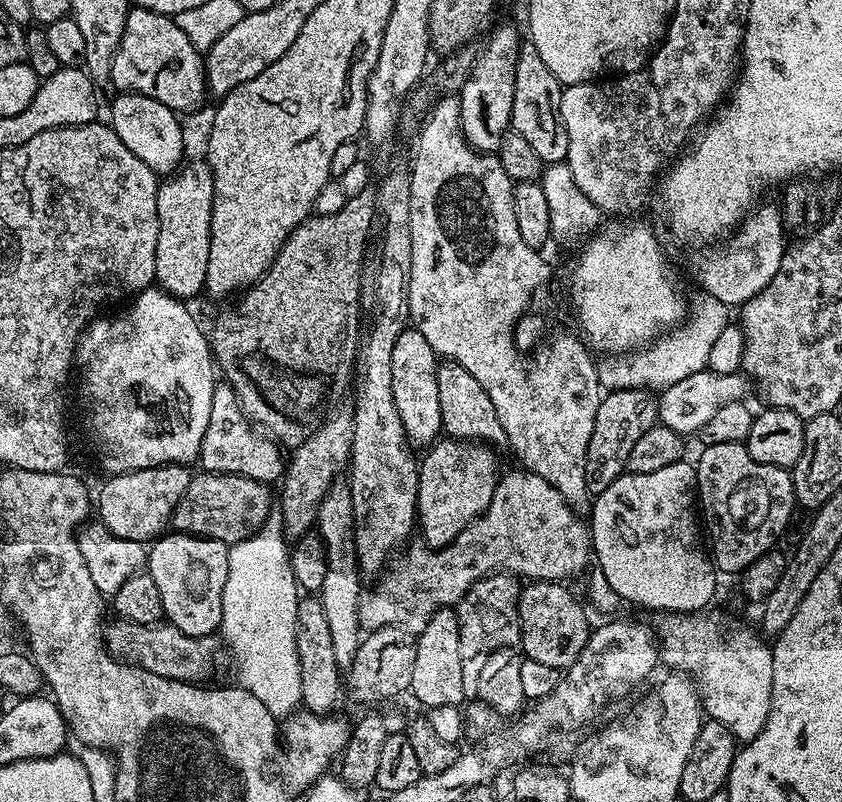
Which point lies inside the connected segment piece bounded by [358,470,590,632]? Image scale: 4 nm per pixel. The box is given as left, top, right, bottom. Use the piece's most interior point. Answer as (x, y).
(529, 530)

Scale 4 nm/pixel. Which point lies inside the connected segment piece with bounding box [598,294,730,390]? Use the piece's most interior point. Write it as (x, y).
(684, 350)

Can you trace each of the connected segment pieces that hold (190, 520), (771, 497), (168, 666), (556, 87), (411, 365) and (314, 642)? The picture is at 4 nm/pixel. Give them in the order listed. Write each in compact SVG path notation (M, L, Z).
M201 471L193 475L190 486L186 486L172 515L171 527L186 536L203 536L231 546L255 536L273 510L273 489L261 480L225 472Z
M709 444L703 449L700 461L695 461L698 508L702 520L708 523L708 532L712 535L710 559L717 573L733 572L739 574L750 566L762 554L773 551L776 539L788 528L792 520L792 508L796 504L796 495L792 489L792 473L789 469L770 466L750 458L747 447L738 444Z
M113 619L105 627L104 646L108 652L121 662L131 662L150 670L150 674L165 676L171 680L181 680L183 684L204 682L216 668L216 655L222 652L222 644L215 635L191 636L182 634L174 625L167 622L159 624L135 624L129 620Z
M531 42L521 43L518 64L514 66L514 106L510 128L526 138L526 143L545 165L563 164L568 159L568 139L560 117L561 91L560 80L550 74L550 66L542 62L542 54L538 54Z
M406 326L394 342L394 406L398 406L398 418L404 423L404 429L413 445L428 446L441 435L442 410L438 406L438 378L436 366L438 357L435 350L426 342L422 334L411 326Z
M308 594L298 602L296 641L298 642L298 670L302 670L301 705L316 716L327 716L340 700L342 670L334 655L330 626L326 622L326 614L322 610L319 595Z

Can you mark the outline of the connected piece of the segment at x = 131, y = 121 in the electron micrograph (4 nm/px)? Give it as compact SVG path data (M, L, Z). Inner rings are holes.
M121 92L113 97L110 127L114 134L118 134L122 146L126 146L126 150L130 150L134 158L146 162L146 166L150 166L150 170L156 173L157 177L171 176L185 159L184 132L180 129L181 117L172 109L162 106L162 102L146 98L137 92Z

